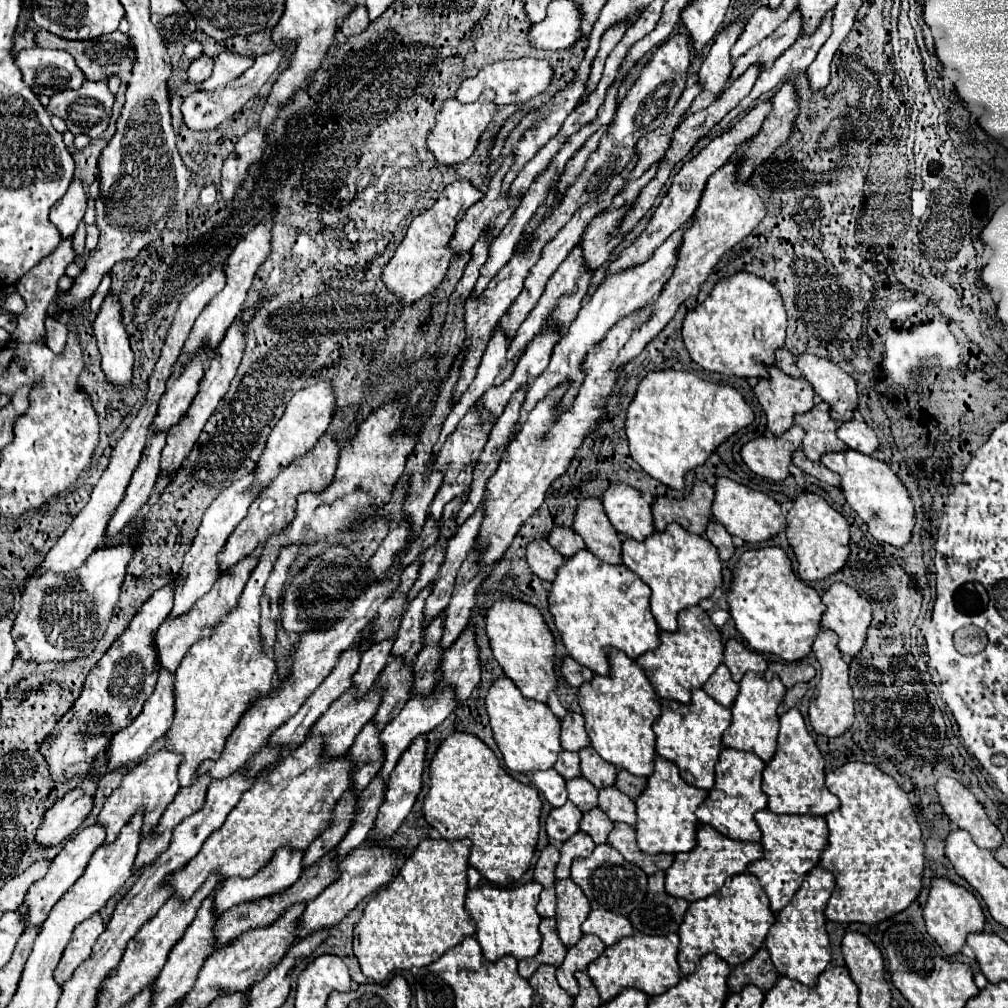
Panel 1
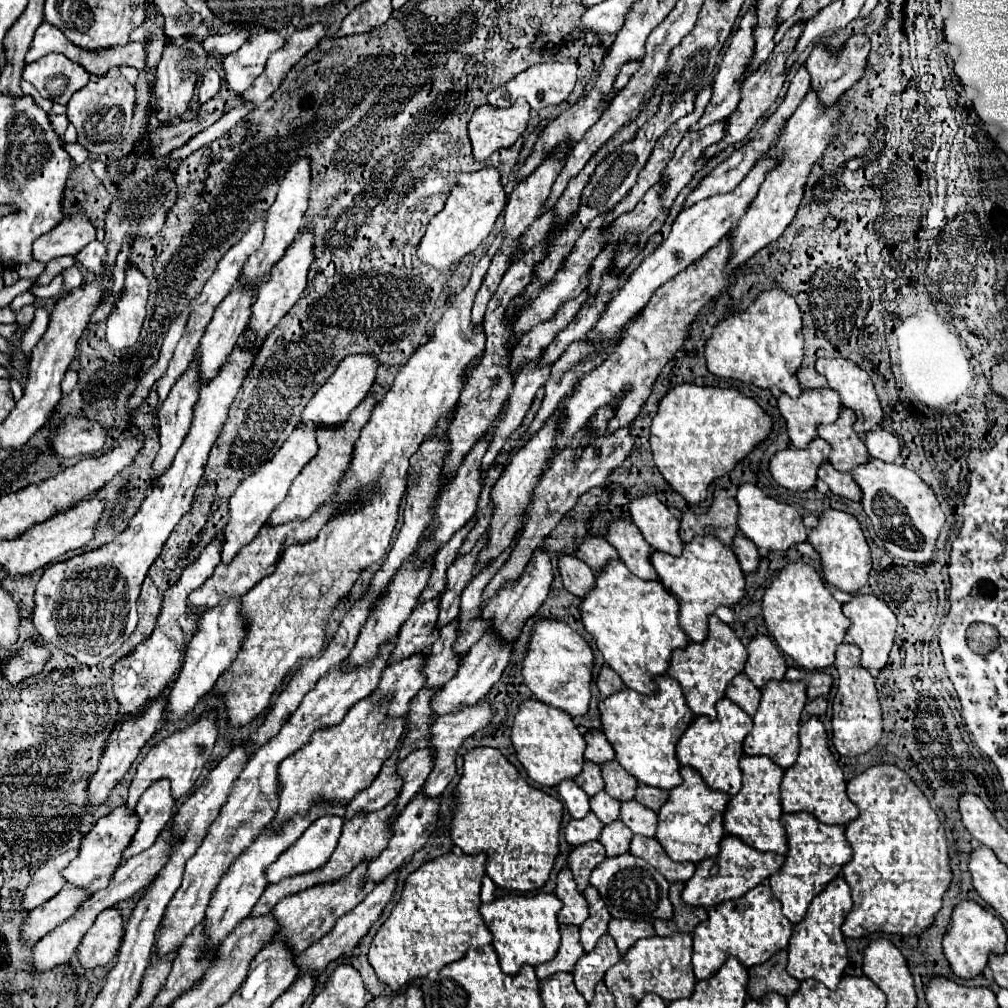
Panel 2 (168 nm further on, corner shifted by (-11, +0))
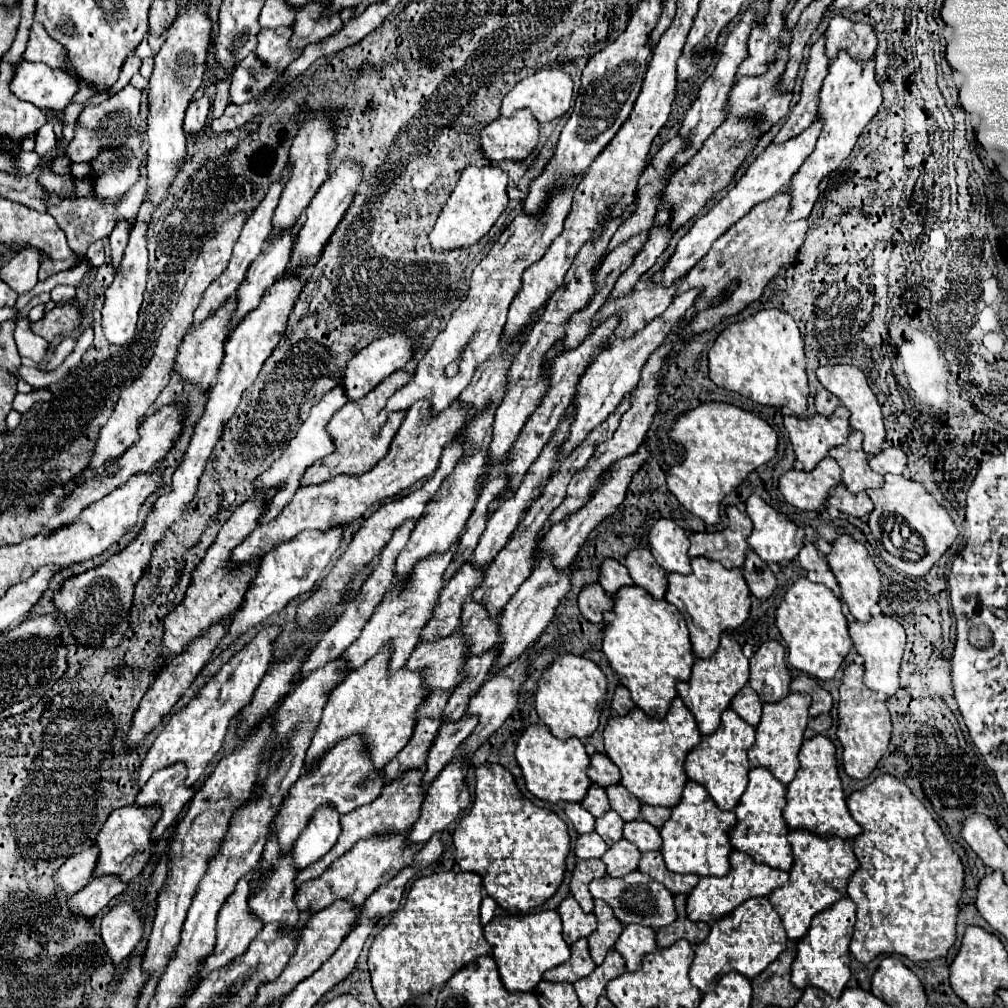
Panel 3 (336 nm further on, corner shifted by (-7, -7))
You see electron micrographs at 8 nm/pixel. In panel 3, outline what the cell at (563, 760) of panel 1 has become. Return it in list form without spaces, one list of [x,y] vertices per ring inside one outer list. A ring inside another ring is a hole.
[[[591,785],[587,791],[587,797],[581,801],[581,805],[593,815],[593,817],[601,817],[603,813],[609,811],[609,801],[607,801],[607,793],[605,789],[601,789],[599,785]]]

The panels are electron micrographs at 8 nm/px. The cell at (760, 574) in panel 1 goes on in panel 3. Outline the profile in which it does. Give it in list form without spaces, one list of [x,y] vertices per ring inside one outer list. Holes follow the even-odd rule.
[[[799,579],[787,591],[783,603],[777,609],[777,627],[787,643],[789,665],[821,681],[829,681],[837,675],[853,647],[841,599],[837,599],[825,585],[813,583],[809,579]]]

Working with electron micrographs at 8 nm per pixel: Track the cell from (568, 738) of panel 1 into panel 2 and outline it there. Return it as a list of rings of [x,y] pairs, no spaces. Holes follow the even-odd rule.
[[[589,730],[585,734],[585,742],[587,742],[587,748],[585,748],[585,758],[587,760],[591,760],[595,764],[603,764],[603,762],[615,758],[615,752],[613,752],[611,744],[607,742],[607,738],[601,730]]]

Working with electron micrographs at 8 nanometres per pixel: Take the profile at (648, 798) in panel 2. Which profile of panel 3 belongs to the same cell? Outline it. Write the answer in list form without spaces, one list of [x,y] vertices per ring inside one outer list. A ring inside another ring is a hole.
[[[641,805],[641,815],[647,823],[661,829],[661,825],[669,819],[671,809],[669,807],[653,807],[653,805]]]

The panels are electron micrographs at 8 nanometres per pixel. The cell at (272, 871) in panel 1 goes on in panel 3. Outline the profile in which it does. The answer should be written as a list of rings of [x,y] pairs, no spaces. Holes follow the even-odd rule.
[[[321,805],[317,813],[313,813],[313,821],[309,821],[309,829],[301,833],[297,845],[293,847],[293,861],[299,869],[309,867],[319,861],[335,843],[341,831],[339,813],[329,809],[329,805]]]

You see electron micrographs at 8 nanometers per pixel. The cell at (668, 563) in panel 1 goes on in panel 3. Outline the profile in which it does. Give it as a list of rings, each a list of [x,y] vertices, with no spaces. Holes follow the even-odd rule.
[[[705,557],[693,559],[691,565],[693,565],[691,575],[679,575],[679,573],[667,575],[669,589],[665,601],[673,603],[685,615],[691,633],[693,653],[699,659],[709,659],[719,647],[721,633],[729,629],[737,629],[749,619],[751,593],[741,569],[725,569],[721,563]]]

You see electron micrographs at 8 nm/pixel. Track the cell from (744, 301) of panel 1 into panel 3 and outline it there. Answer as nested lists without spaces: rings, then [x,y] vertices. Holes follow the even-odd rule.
[[[779,309],[731,323],[709,349],[709,377],[715,385],[735,391],[755,403],[789,407],[795,415],[807,411],[809,385],[805,373],[805,341],[793,317]]]

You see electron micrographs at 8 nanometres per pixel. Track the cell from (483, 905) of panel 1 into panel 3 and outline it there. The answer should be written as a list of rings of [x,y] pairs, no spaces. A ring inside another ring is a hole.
[[[557,911],[539,913],[515,913],[505,917],[495,917],[485,925],[485,939],[493,949],[493,959],[499,967],[501,981],[509,991],[529,993],[543,979],[543,973],[561,965],[569,959],[571,949],[563,939],[561,917]]]

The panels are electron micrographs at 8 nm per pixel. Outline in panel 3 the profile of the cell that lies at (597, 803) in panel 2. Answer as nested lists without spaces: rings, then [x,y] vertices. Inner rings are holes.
[[[607,811],[603,817],[599,817],[597,821],[595,821],[595,831],[601,835],[601,839],[603,841],[607,841],[609,845],[613,845],[615,841],[619,841],[621,837],[623,837],[623,819],[617,815],[617,813],[613,813],[613,811]]]

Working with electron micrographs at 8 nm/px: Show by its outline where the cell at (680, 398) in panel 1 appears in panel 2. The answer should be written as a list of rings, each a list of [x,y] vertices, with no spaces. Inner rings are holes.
[[[681,384],[673,386],[673,390],[661,398],[651,422],[649,444],[663,478],[687,502],[697,504],[705,500],[709,484],[731,472],[755,444],[769,436],[769,432],[771,418],[753,398],[741,394],[739,390]]]

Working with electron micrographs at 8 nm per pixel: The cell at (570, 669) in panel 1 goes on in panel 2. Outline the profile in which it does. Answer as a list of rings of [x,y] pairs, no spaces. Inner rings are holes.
[[[601,666],[599,676],[597,676],[597,688],[603,696],[609,696],[609,694],[621,690],[623,682],[621,682],[621,678],[617,678],[617,674],[609,666]]]

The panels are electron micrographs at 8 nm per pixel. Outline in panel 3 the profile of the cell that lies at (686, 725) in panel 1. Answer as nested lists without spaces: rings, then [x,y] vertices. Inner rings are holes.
[[[727,709],[723,713],[721,727],[713,733],[703,737],[701,745],[697,745],[685,759],[685,771],[687,777],[707,789],[707,793],[715,799],[717,807],[723,811],[733,811],[747,787],[747,773],[749,773],[749,761],[747,751],[751,749],[755,741],[755,729],[745,723],[735,711]]]

